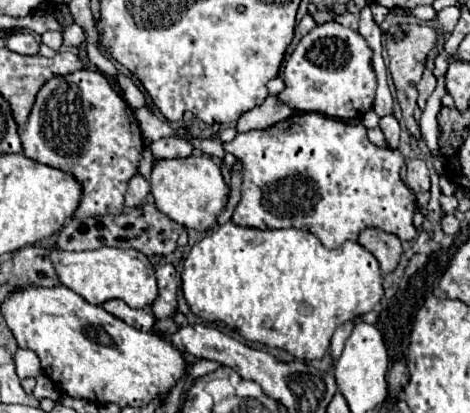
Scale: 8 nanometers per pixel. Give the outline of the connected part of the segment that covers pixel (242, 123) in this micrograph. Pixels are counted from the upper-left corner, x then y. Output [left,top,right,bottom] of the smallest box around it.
[235,95,293,133]

